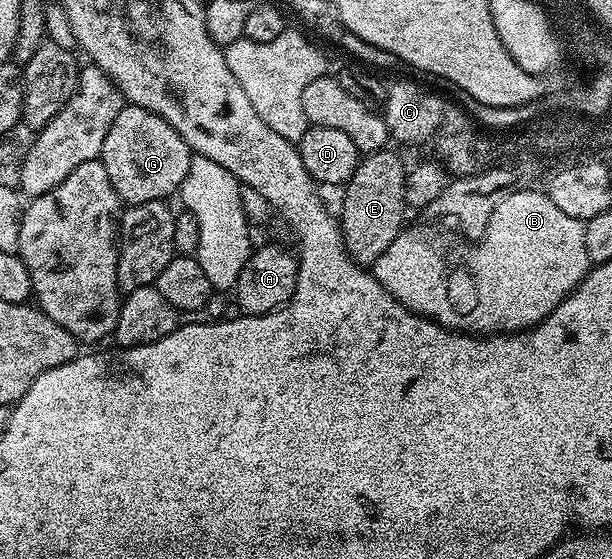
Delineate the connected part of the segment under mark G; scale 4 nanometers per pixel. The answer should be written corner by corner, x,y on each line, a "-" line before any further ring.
125,104
106,133
98,159
106,167
106,175
110,175
110,183
121,202
137,205
171,198
171,193
173,196
179,190
182,179
186,179
193,156
182,135
166,119
137,105

